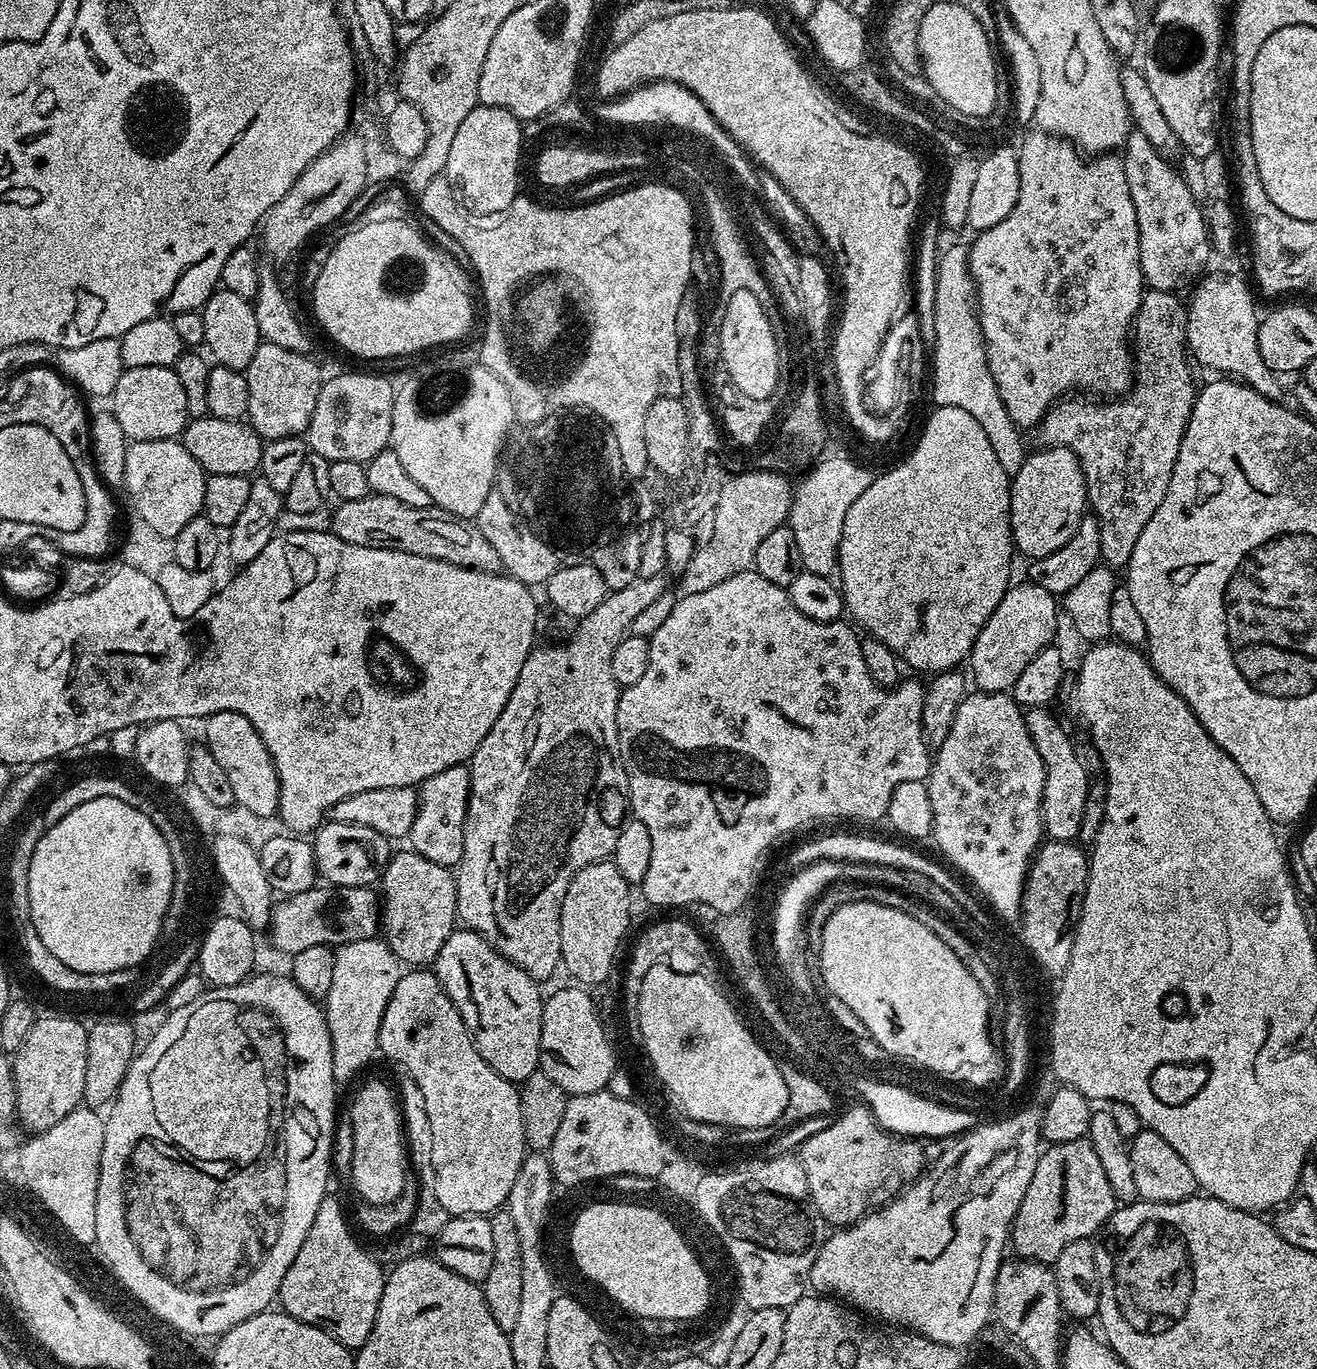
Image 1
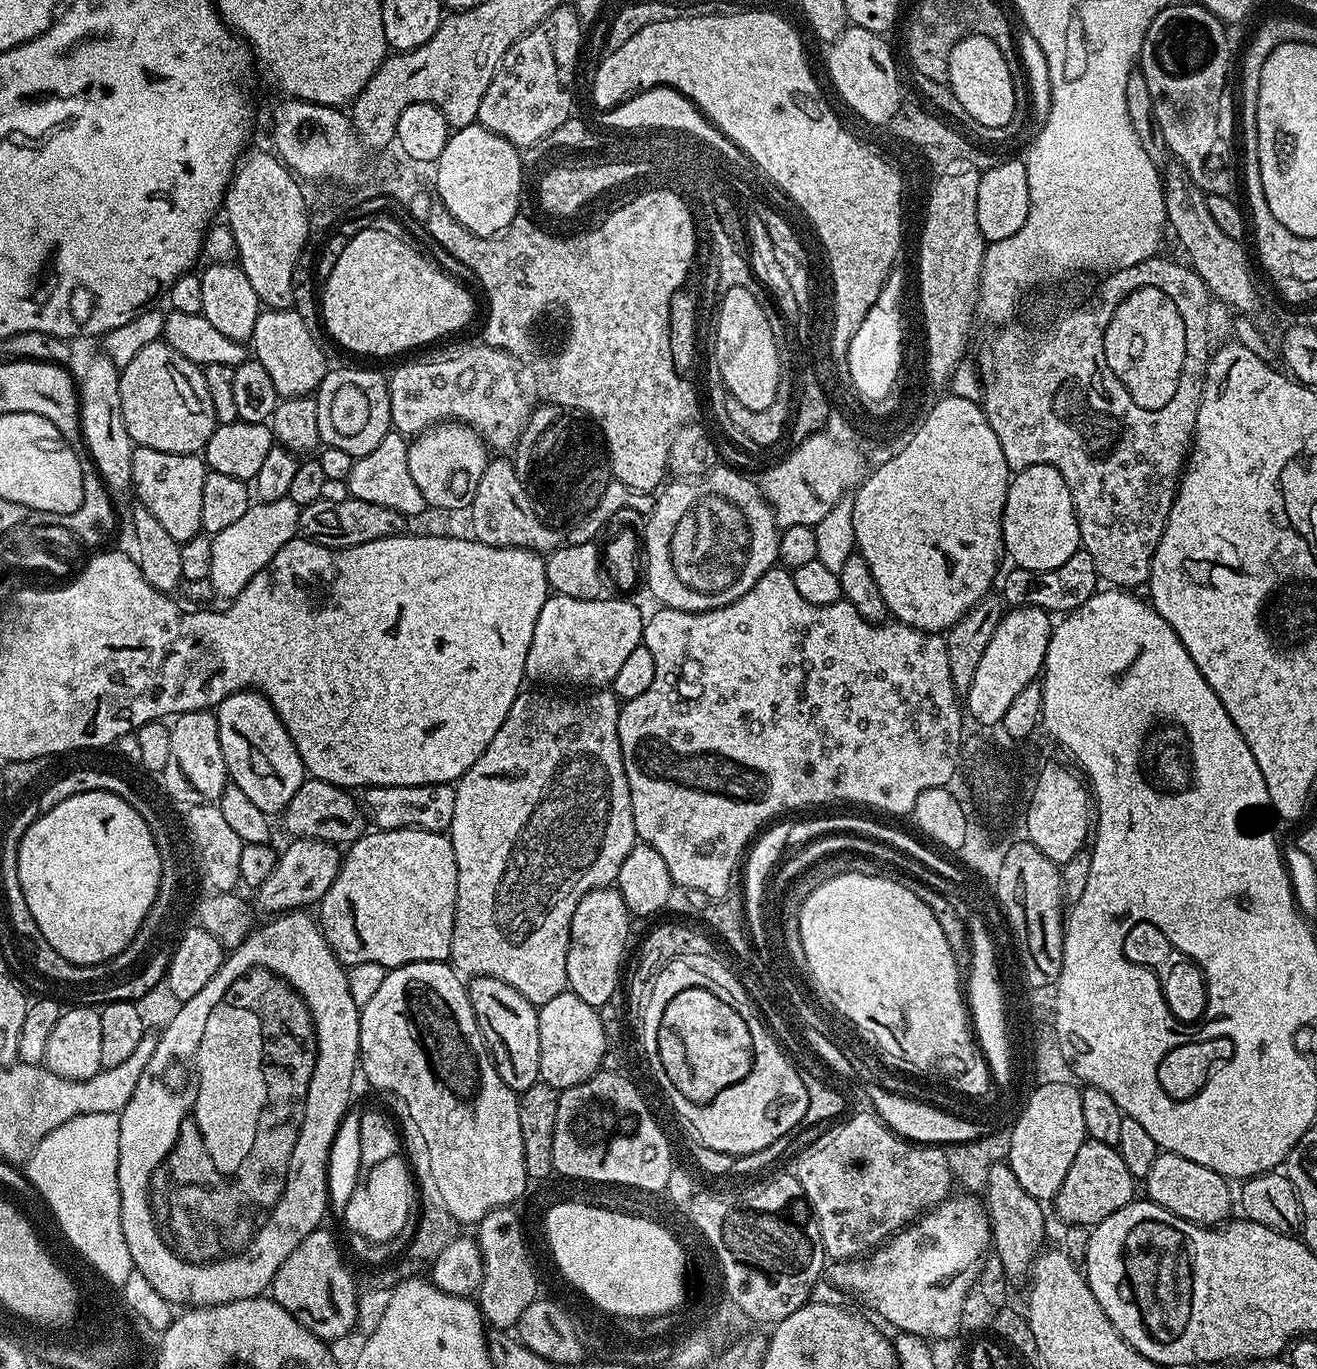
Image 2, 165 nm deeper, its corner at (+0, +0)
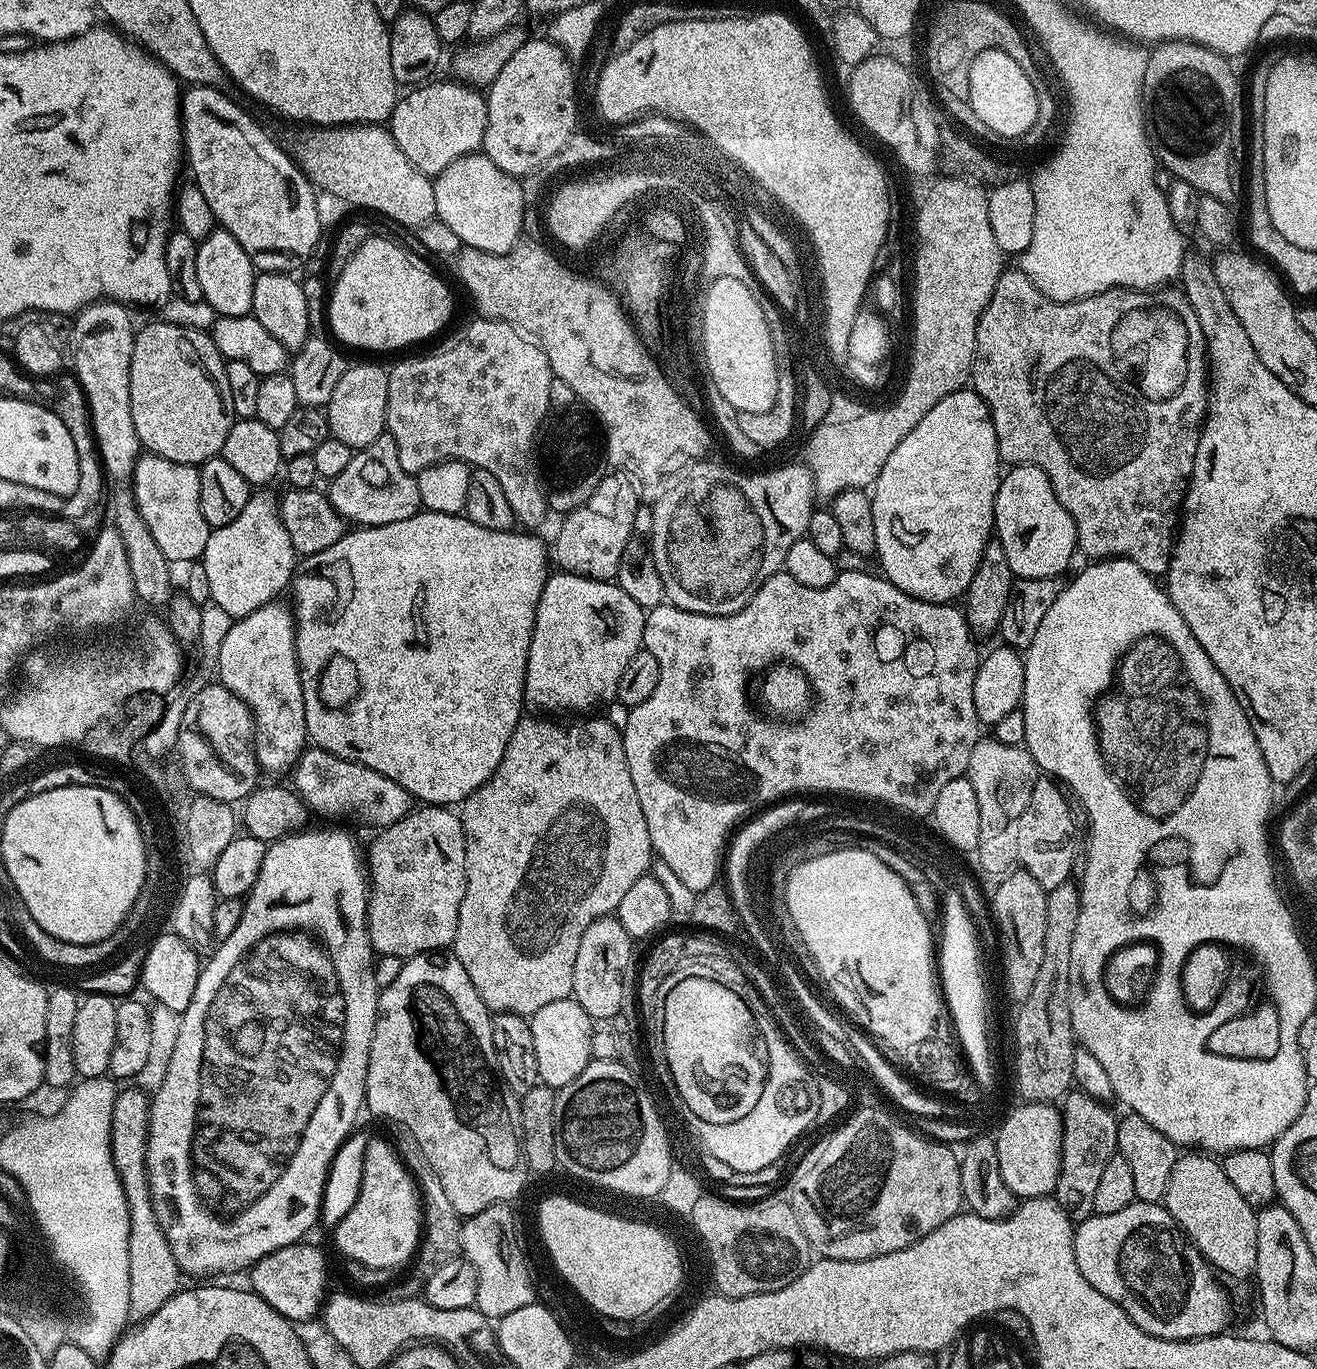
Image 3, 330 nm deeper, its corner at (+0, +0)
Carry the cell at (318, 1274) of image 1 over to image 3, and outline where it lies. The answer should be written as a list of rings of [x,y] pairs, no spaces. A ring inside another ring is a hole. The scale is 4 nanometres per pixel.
[[[308,1243],[282,1246],[282,1250],[266,1254],[266,1258],[257,1260],[250,1269],[251,1291],[278,1310],[278,1314],[293,1322],[315,1321],[321,1315],[329,1291],[328,1264],[324,1261],[324,1252]]]

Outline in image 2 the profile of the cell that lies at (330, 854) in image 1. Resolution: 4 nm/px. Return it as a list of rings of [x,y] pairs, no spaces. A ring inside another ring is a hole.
[[[296,838],[291,842],[293,844],[285,852],[281,851],[277,855],[274,870],[268,875],[266,882],[262,882],[254,890],[254,896],[256,896],[254,908],[257,913],[280,914],[285,910],[300,910],[308,906],[304,904],[319,905],[321,898],[326,894],[326,890],[330,890],[330,886],[338,874],[342,863],[342,852],[337,845],[327,844],[324,840],[306,840],[303,838]]]

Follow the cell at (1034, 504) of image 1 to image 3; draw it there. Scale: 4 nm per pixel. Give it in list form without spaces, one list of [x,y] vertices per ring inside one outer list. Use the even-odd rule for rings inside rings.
[[[1017,464],[1009,467],[1000,477],[998,494],[994,498],[994,536],[1002,542],[1002,550],[1006,554],[1006,562],[1010,562],[1013,577],[1056,578],[1068,568],[1072,555],[1077,555],[1076,523],[1071,514],[1058,502],[1058,494],[1054,494],[1054,486],[1050,478],[1033,464]]]

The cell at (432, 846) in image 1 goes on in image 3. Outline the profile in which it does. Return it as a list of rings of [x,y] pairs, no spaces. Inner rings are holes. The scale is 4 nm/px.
[[[315,746],[305,747],[304,753],[296,760],[290,779],[291,787],[313,813],[353,816],[356,820],[373,824],[376,830],[389,828],[414,808],[414,797],[398,786],[394,778],[386,778],[386,774],[378,774],[378,770],[370,770],[370,766],[356,760],[343,760],[338,754],[330,754]]]

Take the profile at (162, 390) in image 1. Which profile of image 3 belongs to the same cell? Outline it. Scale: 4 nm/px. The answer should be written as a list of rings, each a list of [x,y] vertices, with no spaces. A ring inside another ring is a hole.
[[[156,318],[153,324],[148,324],[144,329],[135,333],[132,341],[132,357],[130,358],[130,414],[134,418],[134,430],[140,439],[141,449],[147,450],[153,456],[161,456],[170,462],[179,464],[205,464],[207,460],[214,459],[224,451],[226,434],[230,434],[234,421],[237,419],[236,411],[230,398],[230,382],[226,382],[226,363],[223,356],[213,355],[212,337],[208,332],[200,332],[197,328],[183,328],[177,324],[168,324],[162,318]],[[213,355],[212,369],[208,369],[208,364],[204,361],[204,356]]]

